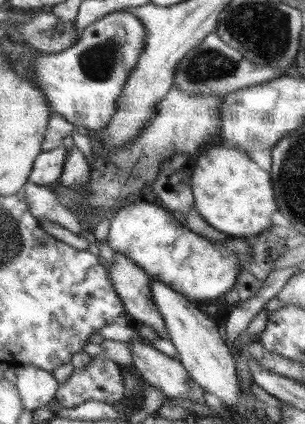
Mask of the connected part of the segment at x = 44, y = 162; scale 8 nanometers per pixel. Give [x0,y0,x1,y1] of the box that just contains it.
[29,145,68,187]

